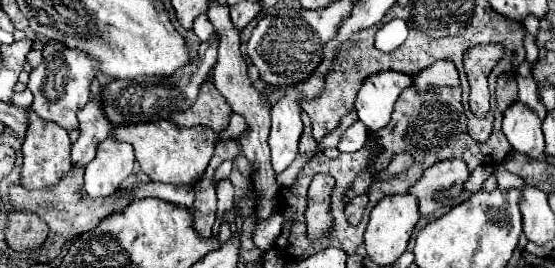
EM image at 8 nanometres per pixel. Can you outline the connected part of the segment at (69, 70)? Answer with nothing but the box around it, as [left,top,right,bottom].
[28,41,98,131]

